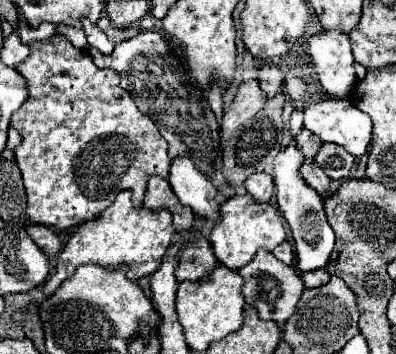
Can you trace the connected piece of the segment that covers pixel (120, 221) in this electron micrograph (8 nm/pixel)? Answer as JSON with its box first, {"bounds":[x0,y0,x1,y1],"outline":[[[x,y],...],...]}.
{"bounds":[43,190,173,298],"outline":[[[125,190],[115,198],[115,202],[99,218],[81,224],[73,232],[73,236],[69,238],[65,248],[59,252],[55,274],[43,286],[43,296],[47,298],[49,294],[55,294],[55,290],[61,286],[61,282],[65,282],[77,270],[77,266],[83,266],[83,264],[99,264],[99,266],[111,268],[111,270],[127,264],[133,270],[131,272],[133,280],[149,276],[155,270],[159,270],[163,256],[165,256],[167,248],[171,246],[171,240],[173,240],[171,212],[169,210],[153,212],[147,208],[137,210],[131,204],[131,192]]]}

